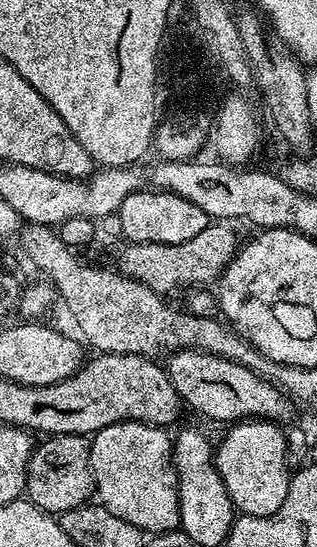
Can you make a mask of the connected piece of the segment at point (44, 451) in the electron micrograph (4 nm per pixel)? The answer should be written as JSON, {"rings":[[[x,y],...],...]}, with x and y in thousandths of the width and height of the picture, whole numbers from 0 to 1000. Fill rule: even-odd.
{"rings":[[[161,795],[129,808],[110,815],[95,843],[82,848],[79,903],[129,934],[192,938],[230,927],[256,927],[287,910],[297,890],[274,797]]]}

